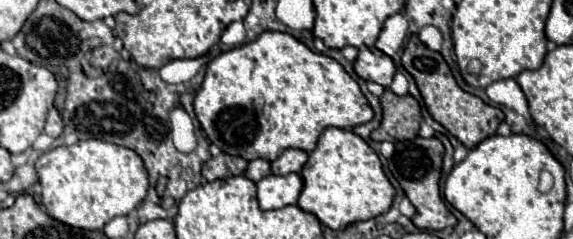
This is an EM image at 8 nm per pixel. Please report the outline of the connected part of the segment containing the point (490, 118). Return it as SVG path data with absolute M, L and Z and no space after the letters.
M416 34L410 36L410 40L408 40L406 48L404 48L402 66L404 66L406 72L414 78L414 82L416 82L416 86L418 86L422 98L424 98L424 104L426 104L430 116L432 116L436 122L440 122L440 124L442 124L456 140L460 140L468 150L474 148L474 146L476 146L478 142L482 142L484 138L496 134L496 128L498 128L500 122L504 120L502 110L500 110L500 108L494 108L494 106L488 106L488 104L484 104L478 96L472 96L472 94L468 94L468 92L464 92L464 90L456 84L456 80L454 80L454 76L452 76L452 72L450 72L446 60L442 58L442 54L440 54L440 52L434 52L434 50L428 50L428 48L418 40Z

